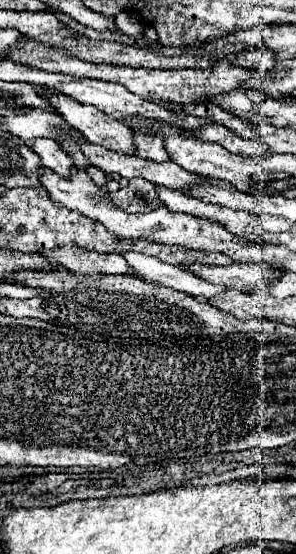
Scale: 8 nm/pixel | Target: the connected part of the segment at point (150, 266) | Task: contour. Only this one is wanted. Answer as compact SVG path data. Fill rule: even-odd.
M132 251L120 253L120 255L126 259L128 267L132 269L132 275L146 279L150 283L164 285L164 287L170 287L176 291L184 291L192 297L204 297L204 299L210 299L210 297L218 295L220 291L224 291L224 287L206 283L206 281L198 279L196 275L182 271L176 265L162 263L160 259L154 259L154 257L142 255L142 253L132 253Z

